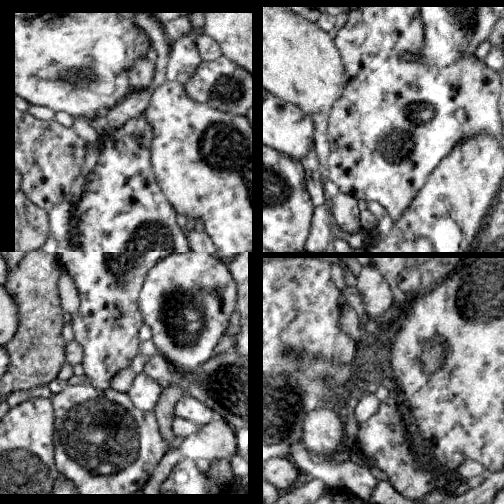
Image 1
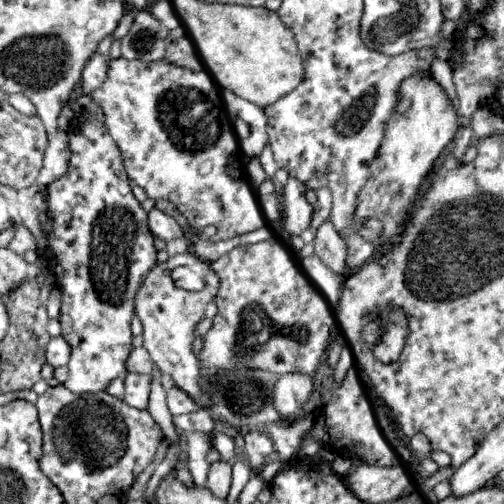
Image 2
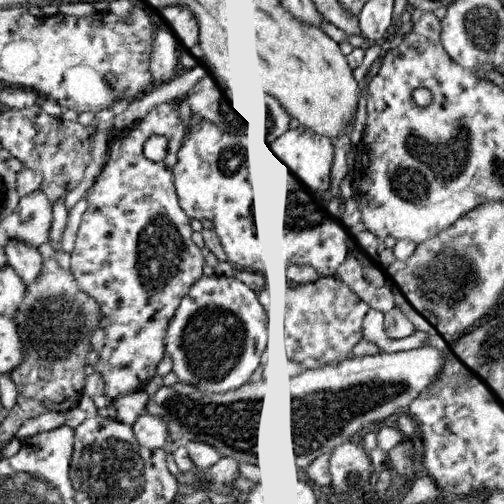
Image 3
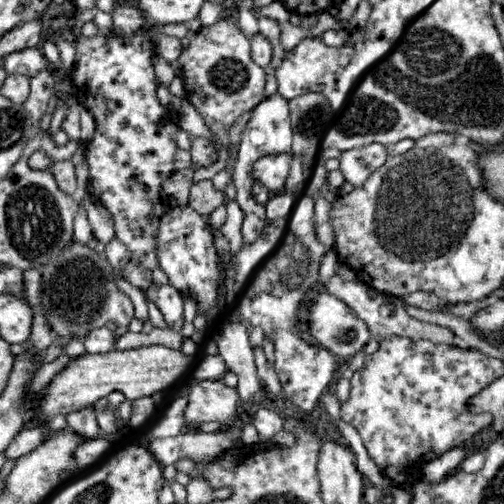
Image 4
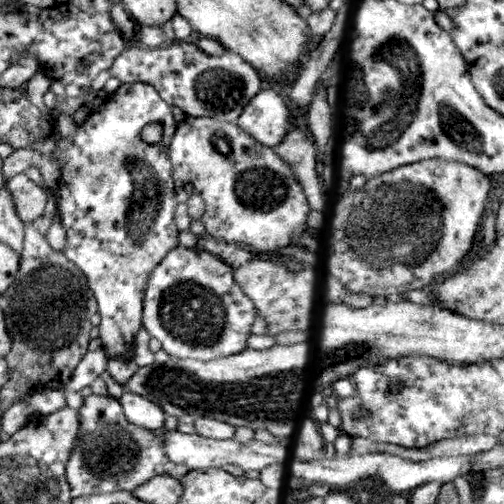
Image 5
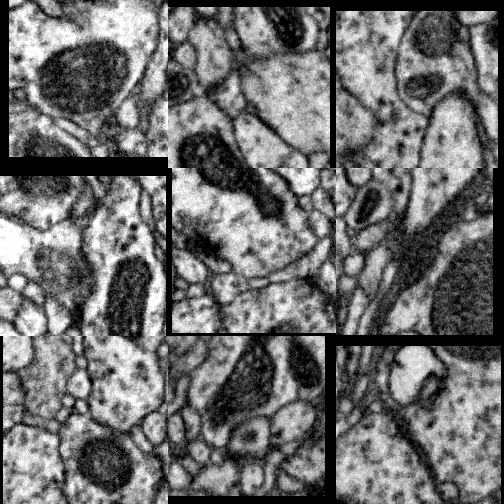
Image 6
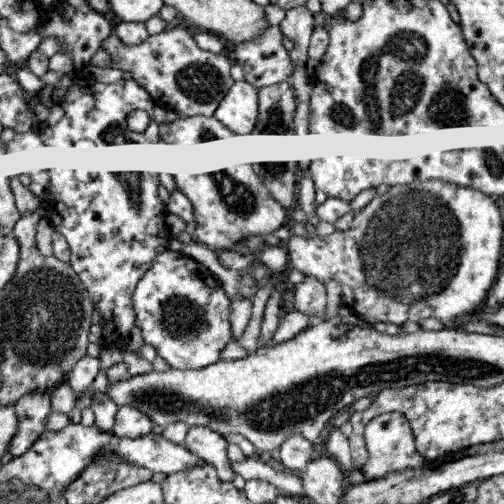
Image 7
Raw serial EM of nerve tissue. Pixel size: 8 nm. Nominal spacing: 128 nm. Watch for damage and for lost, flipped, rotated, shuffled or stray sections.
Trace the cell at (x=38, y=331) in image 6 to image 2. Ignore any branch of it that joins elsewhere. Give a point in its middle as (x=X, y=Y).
(x=10, y=270)

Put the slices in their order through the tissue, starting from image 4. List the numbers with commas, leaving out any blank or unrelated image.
4, 7, 5, 3, 1, 2, 6

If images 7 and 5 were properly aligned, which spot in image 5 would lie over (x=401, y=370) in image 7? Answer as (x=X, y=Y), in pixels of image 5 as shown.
(x=378, y=350)

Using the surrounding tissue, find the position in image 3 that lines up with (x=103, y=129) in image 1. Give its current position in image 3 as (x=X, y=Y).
(x=120, y=137)

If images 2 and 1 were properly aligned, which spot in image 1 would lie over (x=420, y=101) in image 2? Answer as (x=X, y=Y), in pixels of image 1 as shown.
(x=470, y=127)

